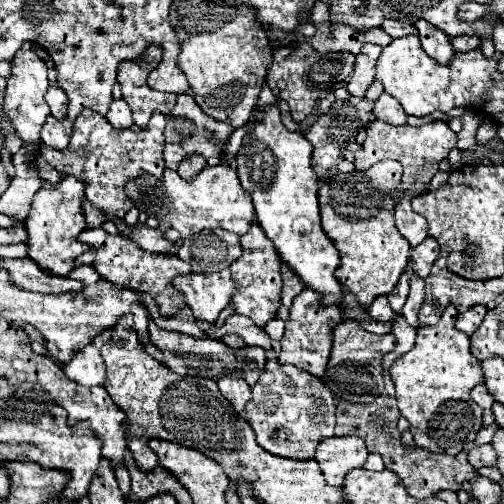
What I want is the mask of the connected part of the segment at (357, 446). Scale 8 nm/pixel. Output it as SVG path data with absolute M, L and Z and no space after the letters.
M332 436L322 440L316 450L316 460L330 486L342 486L346 474L354 468L362 468L366 458L366 444L358 436Z

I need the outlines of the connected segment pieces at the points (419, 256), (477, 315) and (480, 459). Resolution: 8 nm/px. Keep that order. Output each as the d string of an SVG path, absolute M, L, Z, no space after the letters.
M428 236L428 240L424 240L422 244L418 244L412 250L412 260L414 260L414 272L416 272L416 276L418 278L426 278L430 274L430 266L436 262L438 256L440 256L438 242Z
M482 304L472 306L468 312L458 314L458 318L456 318L456 328L458 328L460 332L464 332L464 334L472 336L472 334L478 330L478 326L482 324L482 320L484 320L484 316L486 316L486 312L488 312L488 308L486 308L486 306L482 306Z
M484 444L480 448L474 448L468 454L468 462L474 464L474 468L482 468L482 466L496 466L496 450L492 448L492 444Z

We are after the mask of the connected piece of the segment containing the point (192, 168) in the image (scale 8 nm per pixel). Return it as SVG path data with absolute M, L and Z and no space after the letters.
M192 154L192 156L188 156L188 158L184 158L184 160L180 162L180 166L178 166L178 174L180 174L182 178L190 180L190 176L196 176L196 172L200 172L204 166L206 166L204 156L196 156L196 154Z

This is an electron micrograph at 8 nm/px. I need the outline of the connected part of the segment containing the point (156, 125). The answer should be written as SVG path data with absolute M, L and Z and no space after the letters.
M84 110L74 122L69 147L64 150L76 152L84 162L84 178L78 180L84 180L88 185L85 192L86 199L102 212L106 212L108 216L124 218L124 214L132 206L132 202L124 196L126 180L132 176L140 176L144 172L152 176L160 176L166 168L162 158L164 128L166 128L166 118L160 112L154 112L146 128L132 126L120 132L112 128L104 116L92 110Z

